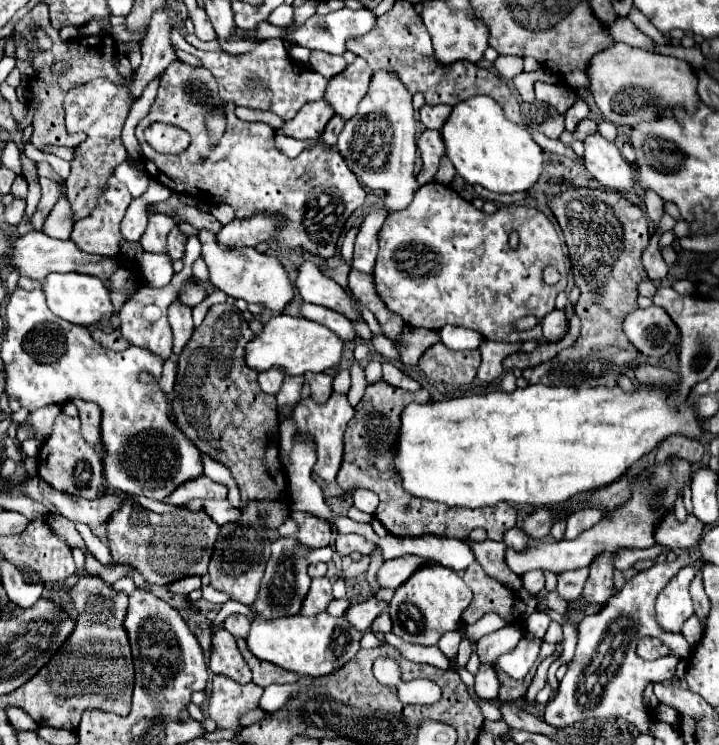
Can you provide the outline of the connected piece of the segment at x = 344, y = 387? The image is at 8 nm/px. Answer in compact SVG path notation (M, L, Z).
M342 369L336 377L334 377L334 383L332 383L332 389L336 391L336 393L348 393L348 389L350 389L350 371L348 369Z

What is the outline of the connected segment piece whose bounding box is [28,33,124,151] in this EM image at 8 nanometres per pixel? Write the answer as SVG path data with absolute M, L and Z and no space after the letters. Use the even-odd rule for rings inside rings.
M102 33L94 35L94 37L82 37L82 43L70 43L70 51L62 53L60 59L58 55L52 55L52 51L46 53L36 53L32 59L32 67L34 67L34 77L28 83L28 91L32 93L30 97L30 105L36 105L36 113L32 119L32 139L30 143L36 149L44 149L44 147L76 147L80 145L80 137L68 133L66 125L64 125L64 105L62 105L62 95L68 93L68 89L76 87L76 85L84 85L96 77L104 77L110 79L112 83L124 83L122 75L118 73L118 69L114 67L114 53L116 53L116 45L112 35Z

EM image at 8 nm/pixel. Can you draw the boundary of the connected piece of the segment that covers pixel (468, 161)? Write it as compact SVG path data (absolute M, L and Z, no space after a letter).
M478 95L454 107L442 129L446 155L452 161L456 175L468 185L482 185L494 193L528 191L542 173L542 149L532 139L528 129L508 121L502 107L494 99Z

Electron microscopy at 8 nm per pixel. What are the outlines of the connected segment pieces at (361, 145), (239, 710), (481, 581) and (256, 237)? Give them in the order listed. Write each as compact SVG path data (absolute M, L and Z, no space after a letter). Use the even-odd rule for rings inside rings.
M376 71L370 83L370 89L358 105L356 117L346 121L336 149L342 153L346 165L352 169L352 173L362 181L362 185L372 189L384 189L384 209L386 213L394 213L400 209L406 209L412 203L412 197L416 189L420 187L414 175L414 159L416 159L416 119L412 109L412 95L404 89L404 85L396 79L394 73L388 71ZM380 133L382 147L374 157L370 157L370 149L374 137Z
M214 675L212 695L208 701L208 715L224 729L238 729L238 719L256 709L262 689L254 683L240 685L228 677Z
M474 563L464 571L464 583L472 589L474 601L468 605L468 609L462 613L462 623L472 625L488 611L496 611L504 619L510 619L512 607L514 607L514 593L498 583L496 579L488 577L484 569Z
M254 215L248 221L234 219L224 225L216 235L224 249L240 249L240 247L256 247L260 241L274 241L278 221L272 221L270 215Z

